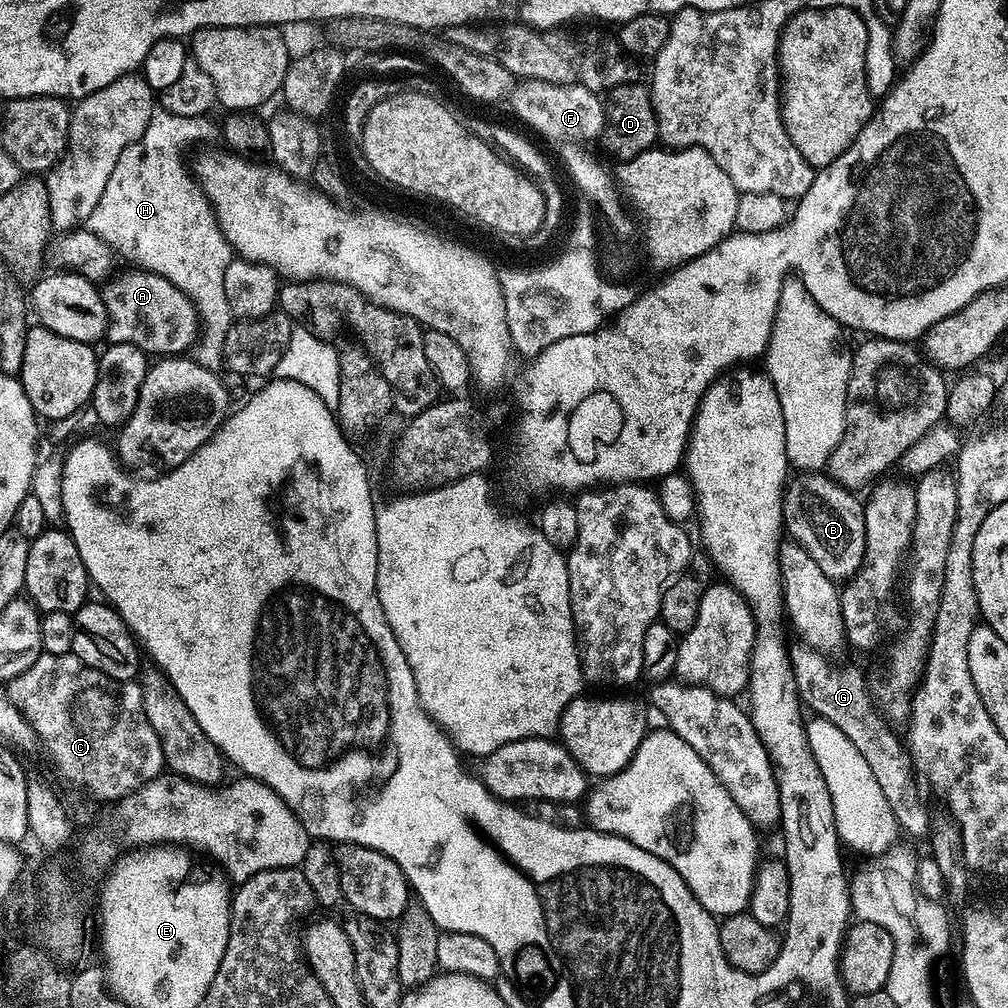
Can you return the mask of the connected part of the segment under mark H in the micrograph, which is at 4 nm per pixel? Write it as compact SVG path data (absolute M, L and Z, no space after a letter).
M156 110L146 126L145 133L132 145L126 146L118 158L102 198L86 221L86 227L89 232L102 238L102 242L109 244L117 257L125 256L132 263L129 265L174 282L174 286L178 286L178 290L186 294L198 317L198 339L194 344L194 359L197 364L216 366L223 361L226 334L234 323L230 302L226 302L226 266L230 266L234 253L226 242L216 221L216 215L200 185L189 171L187 173L184 170L184 147L191 140L206 139L212 132L209 122L208 116L183 116Z

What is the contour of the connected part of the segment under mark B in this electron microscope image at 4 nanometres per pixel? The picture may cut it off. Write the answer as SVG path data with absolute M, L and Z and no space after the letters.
M800 474L787 485L784 494L784 523L795 543L802 545L822 566L822 574L826 574L834 582L844 582L855 576L860 569L864 557L864 513L862 500L855 491L849 490L836 483L835 480L824 474Z

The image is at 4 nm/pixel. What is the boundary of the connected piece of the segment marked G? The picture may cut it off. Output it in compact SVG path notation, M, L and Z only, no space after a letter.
M793 647L790 655L792 658L792 673L796 676L796 690L800 694L801 701L807 707L809 704L816 711L813 713L819 719L828 720L834 726L838 726L838 730L842 730L842 734L846 734L846 738L850 738L850 742L854 742L858 754L862 754L862 758L866 758L866 763L870 766L870 774L874 774L874 782L878 782L878 786L882 786L882 794L886 794L886 802L890 802L897 825L903 831L905 828L912 836L927 837L930 832L929 809L916 808L915 802L908 800L909 757L906 755L901 739L899 742L895 734L888 729L891 728L889 723L877 712L875 705L872 703L872 695L868 691L865 673L863 671L860 673L856 668L831 668L824 661L827 659L821 653L805 650L803 647L800 648Z

